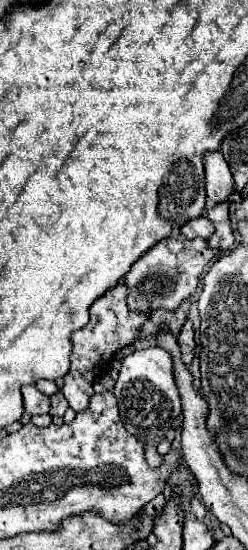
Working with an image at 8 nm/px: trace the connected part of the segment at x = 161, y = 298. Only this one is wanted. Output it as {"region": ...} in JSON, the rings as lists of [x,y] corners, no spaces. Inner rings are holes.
{"region":[[[183,235],[163,239],[151,251],[147,251],[147,255],[143,255],[143,259],[139,259],[135,267],[131,267],[131,271],[125,275],[125,283],[129,287],[127,305],[131,307],[131,311],[143,311],[147,315],[157,309],[175,311],[197,289],[199,275],[215,255],[217,251],[209,249],[205,239],[189,241]]]}

